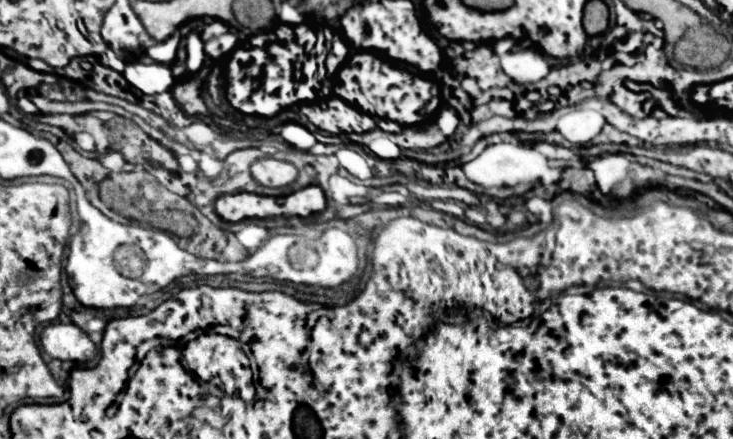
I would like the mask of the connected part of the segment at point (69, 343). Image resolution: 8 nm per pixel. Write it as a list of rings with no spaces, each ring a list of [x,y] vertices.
[[[49,324],[39,338],[43,350],[57,360],[87,362],[97,352],[91,338],[75,324]]]

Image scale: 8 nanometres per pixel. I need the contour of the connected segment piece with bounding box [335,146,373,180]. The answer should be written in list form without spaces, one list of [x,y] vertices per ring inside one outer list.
[[[341,146],[341,148],[335,152],[335,156],[339,158],[339,164],[341,164],[345,170],[349,170],[355,178],[367,180],[367,178],[373,176],[371,168],[367,166],[365,158],[361,156],[361,152],[359,152],[355,146]]]

